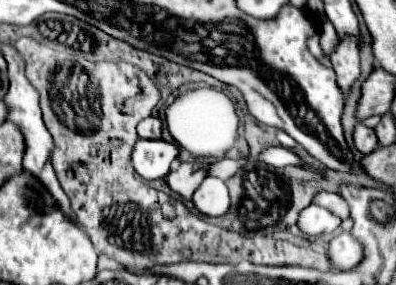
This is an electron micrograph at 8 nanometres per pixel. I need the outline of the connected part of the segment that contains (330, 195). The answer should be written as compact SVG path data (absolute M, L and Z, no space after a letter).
M325 190L317 192L313 204L319 204L319 206L331 210L331 212L333 212L335 216L339 216L341 220L345 220L345 218L349 216L349 206L347 206L347 202L345 202L339 194L335 194L335 192L325 192Z

